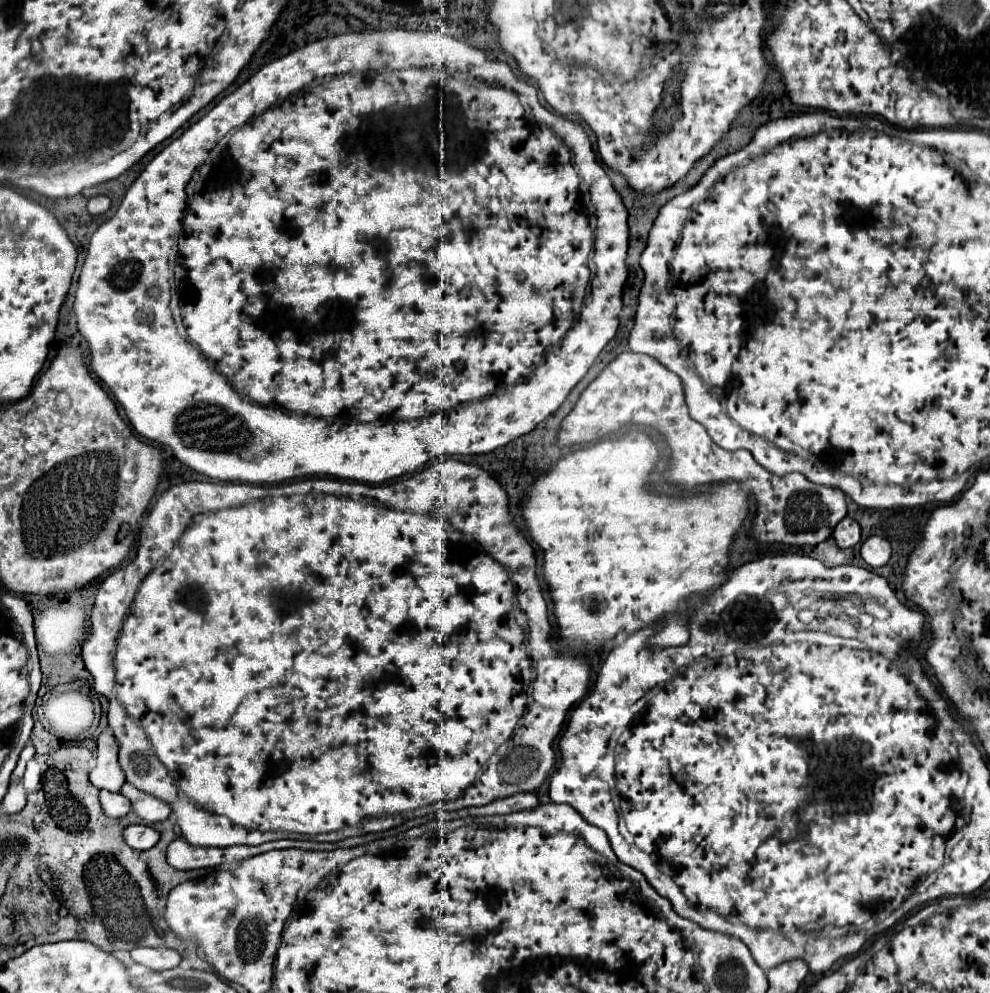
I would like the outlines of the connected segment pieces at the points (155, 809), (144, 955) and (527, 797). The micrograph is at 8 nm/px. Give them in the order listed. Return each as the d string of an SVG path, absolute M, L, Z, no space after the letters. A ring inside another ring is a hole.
M129 783L123 785L121 793L131 801L133 811L147 823L147 825L155 825L163 819L167 819L171 815L171 807L167 803L163 803L161 799L155 799L153 795L147 795L145 791L139 791L135 787L131 787Z
M137 947L131 951L133 961L147 965L153 971L167 971L167 969L175 969L181 963L181 955L175 949L167 949L167 947Z
M519 793L519 795L509 795L509 797L503 797L503 799L497 799L495 803L489 803L487 807L467 807L467 809L459 809L459 811L457 811L457 817L513 813L513 811L533 809L537 803L539 803L539 801L537 801L537 795L535 795L535 793Z

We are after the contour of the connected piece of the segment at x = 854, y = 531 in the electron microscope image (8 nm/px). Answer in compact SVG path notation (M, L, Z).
M843 517L835 531L833 531L833 539L835 543L841 547L841 549L847 549L847 547L855 547L861 539L861 529L859 529L859 523L851 517Z

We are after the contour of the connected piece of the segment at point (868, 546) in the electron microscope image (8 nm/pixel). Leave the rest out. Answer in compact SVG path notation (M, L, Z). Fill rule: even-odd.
M871 535L861 545L861 557L869 567L883 567L891 557L891 545L889 545L889 541L885 537Z

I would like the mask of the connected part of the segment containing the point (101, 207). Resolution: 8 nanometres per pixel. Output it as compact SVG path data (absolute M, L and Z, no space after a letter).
M97 195L97 197L91 197L89 203L87 203L87 211L91 215L101 215L109 209L109 199L105 195Z

